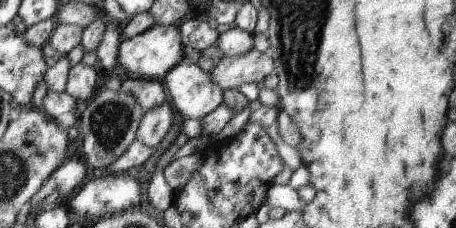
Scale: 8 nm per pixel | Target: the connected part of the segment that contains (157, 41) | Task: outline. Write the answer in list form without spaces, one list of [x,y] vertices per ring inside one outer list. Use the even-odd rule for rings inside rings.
[[[154,25],[129,39],[121,40],[116,53],[116,64],[139,79],[161,81],[165,74],[183,57],[180,35],[175,25]]]

